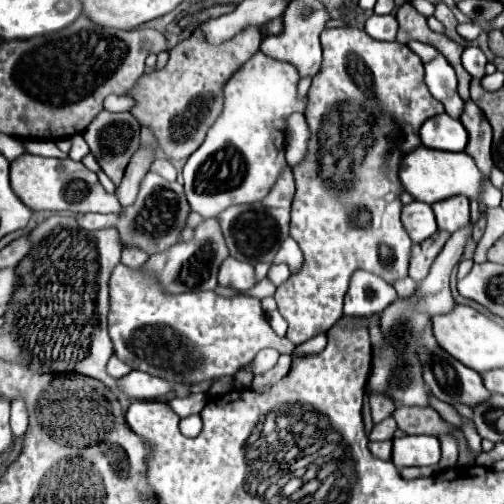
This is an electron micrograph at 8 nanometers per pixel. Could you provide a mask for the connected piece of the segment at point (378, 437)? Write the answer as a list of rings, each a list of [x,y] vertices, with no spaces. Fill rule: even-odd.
[[[393,417],[377,423],[373,427],[373,431],[369,433],[369,441],[387,441],[387,439],[393,439],[393,431],[397,429],[397,423],[393,421]]]

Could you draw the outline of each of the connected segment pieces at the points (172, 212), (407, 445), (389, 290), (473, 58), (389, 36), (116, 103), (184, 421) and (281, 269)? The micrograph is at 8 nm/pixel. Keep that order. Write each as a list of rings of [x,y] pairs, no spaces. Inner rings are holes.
[[[149,173],[149,175],[143,177],[141,187],[139,187],[139,195],[137,195],[133,205],[123,207],[123,211],[119,215],[87,213],[83,217],[77,217],[77,225],[83,227],[83,229],[89,229],[89,231],[111,229],[113,227],[119,233],[121,247],[135,247],[135,249],[145,251],[147,255],[153,255],[153,253],[167,251],[181,241],[181,231],[187,225],[189,211],[191,211],[191,207],[185,199],[181,183],[165,181],[163,177],[159,177],[155,173]]]
[[[415,435],[415,437],[401,437],[393,439],[393,455],[391,461],[403,467],[423,467],[423,465],[437,465],[439,463],[439,439],[429,435]]]
[[[355,271],[349,281],[349,289],[345,295],[345,315],[351,317],[369,317],[373,313],[381,313],[391,299],[395,299],[395,289],[369,271]]]
[[[467,47],[463,51],[463,67],[467,69],[467,73],[475,79],[485,77],[485,65],[487,65],[487,57],[483,55],[483,51],[479,47]]]
[[[371,15],[365,23],[365,33],[377,41],[395,41],[397,21],[393,15]]]
[[[109,95],[109,97],[105,97],[103,107],[107,111],[129,111],[133,107],[133,99],[121,97],[121,95]]]
[[[199,414],[182,418],[179,423],[180,431],[185,437],[197,437],[201,433],[201,417]]]
[[[281,263],[281,265],[271,265],[271,269],[269,269],[269,273],[267,273],[267,279],[269,279],[275,287],[279,287],[289,275],[291,275],[291,273],[289,273],[289,267]]]

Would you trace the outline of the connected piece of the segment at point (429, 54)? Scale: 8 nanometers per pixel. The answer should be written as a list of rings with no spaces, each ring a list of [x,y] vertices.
[[[411,41],[411,43],[409,43],[409,49],[411,49],[413,53],[417,53],[423,63],[429,63],[431,59],[435,59],[435,57],[439,55],[439,51],[435,51],[435,47],[423,45],[423,43],[417,43],[417,41]]]

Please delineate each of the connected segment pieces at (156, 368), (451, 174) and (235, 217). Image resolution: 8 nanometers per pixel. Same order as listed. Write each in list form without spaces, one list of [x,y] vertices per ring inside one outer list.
[[[119,263],[109,283],[111,309],[109,309],[109,335],[115,347],[115,355],[127,361],[133,369],[167,379],[171,383],[201,383],[235,375],[243,369],[261,349],[277,349],[279,353],[293,353],[295,345],[285,337],[277,337],[271,329],[267,315],[261,309],[261,301],[249,295],[219,297],[213,291],[187,291],[181,295],[165,293],[151,275],[143,275],[141,269],[129,269]]]
[[[419,145],[417,149],[403,155],[399,167],[399,181],[413,199],[429,205],[453,195],[469,195],[469,199],[477,199],[487,207],[499,207],[501,204],[501,191],[495,189],[491,183],[483,185],[481,171],[475,167],[475,161],[467,153],[449,153]]]
[[[285,167],[263,201],[251,205],[231,205],[217,215],[221,233],[229,247],[229,255],[247,263],[273,263],[281,243],[289,237],[289,211],[295,195],[295,179],[291,167]]]

